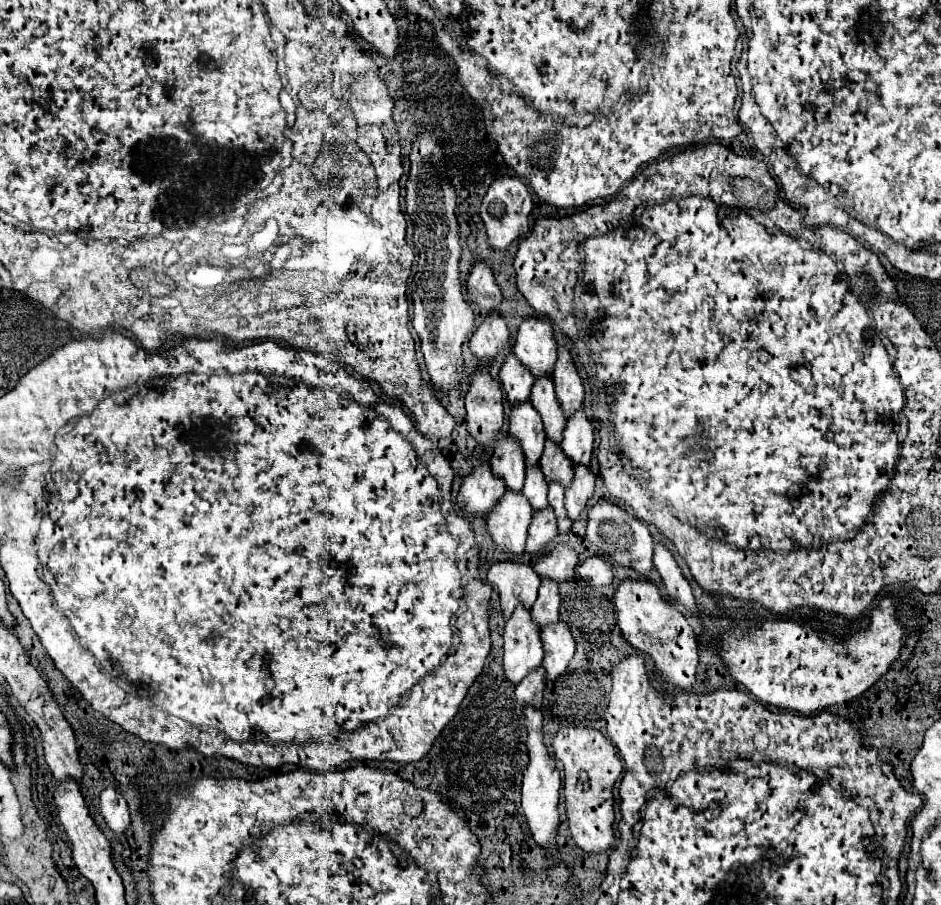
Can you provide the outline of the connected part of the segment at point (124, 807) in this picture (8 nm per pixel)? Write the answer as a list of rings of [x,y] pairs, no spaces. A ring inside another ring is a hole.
[[[106,788],[100,794],[100,802],[98,802],[98,812],[102,816],[102,820],[106,822],[106,826],[116,834],[122,836],[128,828],[130,828],[130,812],[128,812],[128,804],[122,798],[122,794],[114,788]]]

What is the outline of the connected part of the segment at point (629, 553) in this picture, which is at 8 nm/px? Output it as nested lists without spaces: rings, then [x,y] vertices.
[[[600,498],[594,500],[588,508],[588,528],[586,528],[586,540],[594,550],[602,550],[602,556],[608,558],[614,566],[628,566],[632,572],[636,572],[642,578],[652,576],[652,558],[654,558],[654,538],[650,536],[650,530],[646,524],[636,520],[632,514],[616,506],[614,502]]]

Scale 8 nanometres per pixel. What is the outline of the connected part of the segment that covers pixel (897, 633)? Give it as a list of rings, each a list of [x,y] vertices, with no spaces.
[[[886,598],[878,604],[876,610],[872,610],[872,622],[866,630],[856,632],[848,642],[838,642],[832,638],[832,634],[818,634],[810,626],[796,624],[796,622],[764,622],[760,628],[754,628],[754,624],[738,626],[730,636],[724,636],[720,656],[728,668],[728,672],[744,684],[760,702],[772,704],[778,708],[794,710],[798,714],[812,714],[818,710],[824,710],[826,706],[834,706],[846,700],[852,700],[866,692],[886,670],[888,666],[898,658],[900,646],[904,644],[906,632],[902,630],[902,624],[896,620],[898,602]]]

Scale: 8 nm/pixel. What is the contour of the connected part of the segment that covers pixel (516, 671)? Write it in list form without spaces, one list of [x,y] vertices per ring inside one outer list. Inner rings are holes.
[[[518,606],[504,628],[504,678],[510,684],[520,684],[536,666],[542,664],[544,650],[540,642],[540,630],[532,622],[526,608]]]

